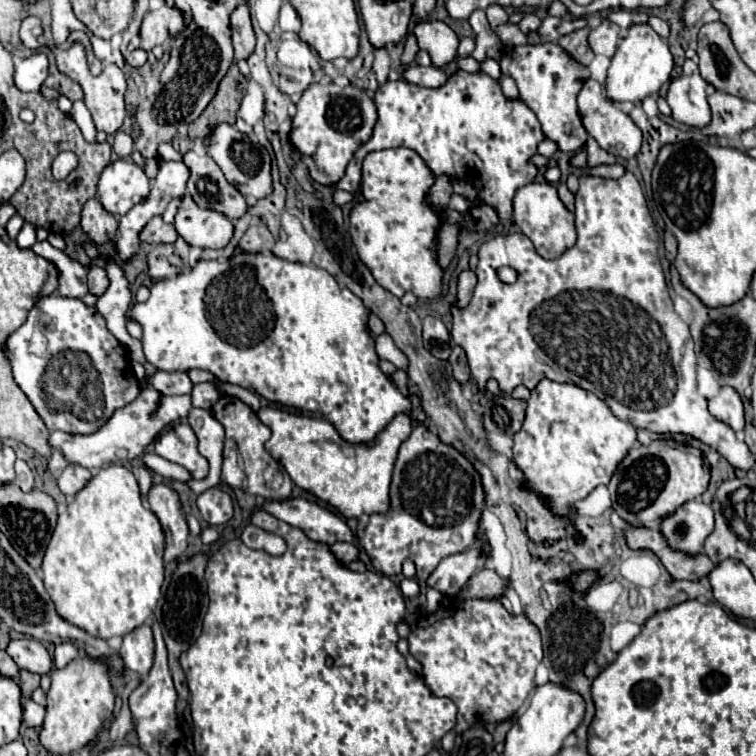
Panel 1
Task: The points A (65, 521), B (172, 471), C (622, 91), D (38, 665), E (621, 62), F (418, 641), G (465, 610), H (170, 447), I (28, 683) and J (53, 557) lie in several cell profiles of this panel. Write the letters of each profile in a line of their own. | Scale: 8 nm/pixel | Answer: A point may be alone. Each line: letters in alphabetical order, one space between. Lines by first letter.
A J
B
C E
D
F G
H
I

